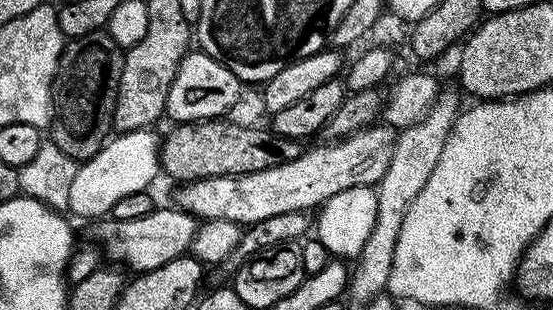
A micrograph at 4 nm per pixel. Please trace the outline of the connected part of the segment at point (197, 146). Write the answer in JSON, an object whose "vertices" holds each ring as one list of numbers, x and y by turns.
{"vertices":[[232,119,173,124,172,130,162,137,162,144,159,146,163,176,173,177,176,183,201,181,211,177,237,177,254,171,266,171,282,163,290,163,290,159,298,159,298,155,302,152,301,142,286,139,271,128,255,129,252,125,235,125,228,120]]}

